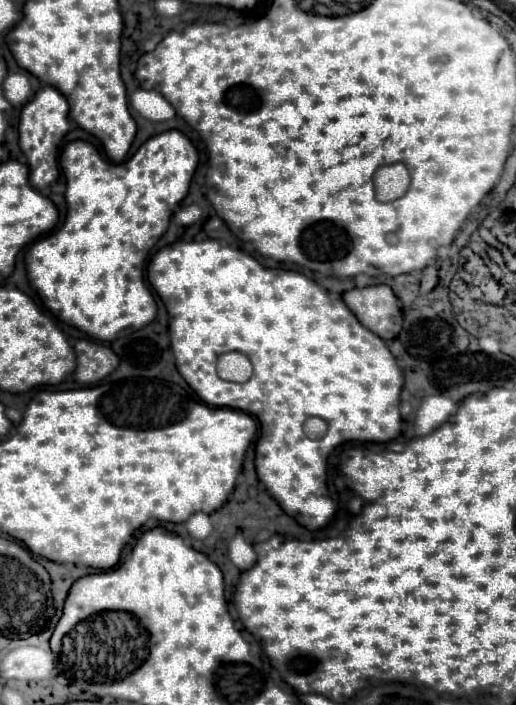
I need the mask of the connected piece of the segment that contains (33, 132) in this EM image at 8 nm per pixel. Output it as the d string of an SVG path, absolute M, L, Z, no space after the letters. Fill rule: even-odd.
M51 86L41 88L31 102L27 102L21 110L19 116L19 148L27 156L29 162L29 182L37 190L47 188L55 178L59 176L59 166L57 166L57 150L61 138L69 130L69 104L65 96Z

